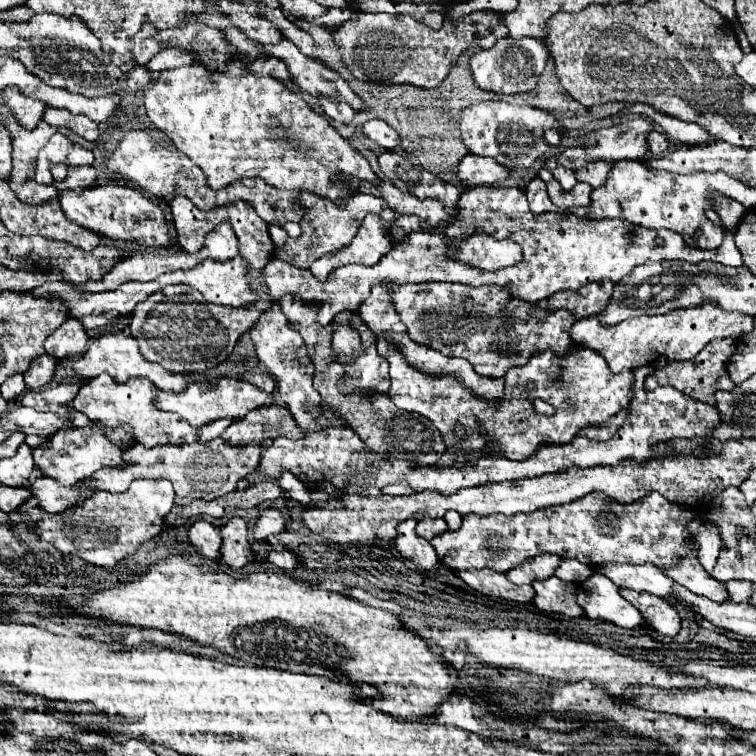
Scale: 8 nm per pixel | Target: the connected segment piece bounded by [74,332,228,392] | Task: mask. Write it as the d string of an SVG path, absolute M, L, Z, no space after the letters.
M124 332L104 334L104 336L100 336L100 338L92 340L92 344L86 348L86 352L74 362L74 370L76 370L76 374L82 376L82 378L96 378L98 374L106 372L106 374L110 374L116 382L126 382L128 378L138 378L138 376L142 376L142 378L148 378L158 390L164 390L164 392L182 392L182 390L186 390L188 384L192 384L192 382L200 382L200 384L212 388L218 380L222 380L224 376L228 376L228 374L218 374L218 376L206 376L206 378L194 380L190 374L172 374L172 372L164 370L162 366L148 362L148 360L140 354L136 338L126 336Z

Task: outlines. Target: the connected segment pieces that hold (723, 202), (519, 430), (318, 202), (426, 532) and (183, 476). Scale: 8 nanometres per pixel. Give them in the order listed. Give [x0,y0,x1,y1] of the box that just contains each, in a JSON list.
[[716,198,746,228],[358,286,634,460],[276,192,398,268],[416,518,448,540],[82,438,260,506]]

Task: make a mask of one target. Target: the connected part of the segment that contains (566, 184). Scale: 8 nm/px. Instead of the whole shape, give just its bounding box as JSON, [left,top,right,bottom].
[554,166,578,190]

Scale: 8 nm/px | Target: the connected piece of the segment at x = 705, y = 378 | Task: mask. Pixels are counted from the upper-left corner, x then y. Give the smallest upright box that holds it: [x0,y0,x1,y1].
[646,338,736,406]

